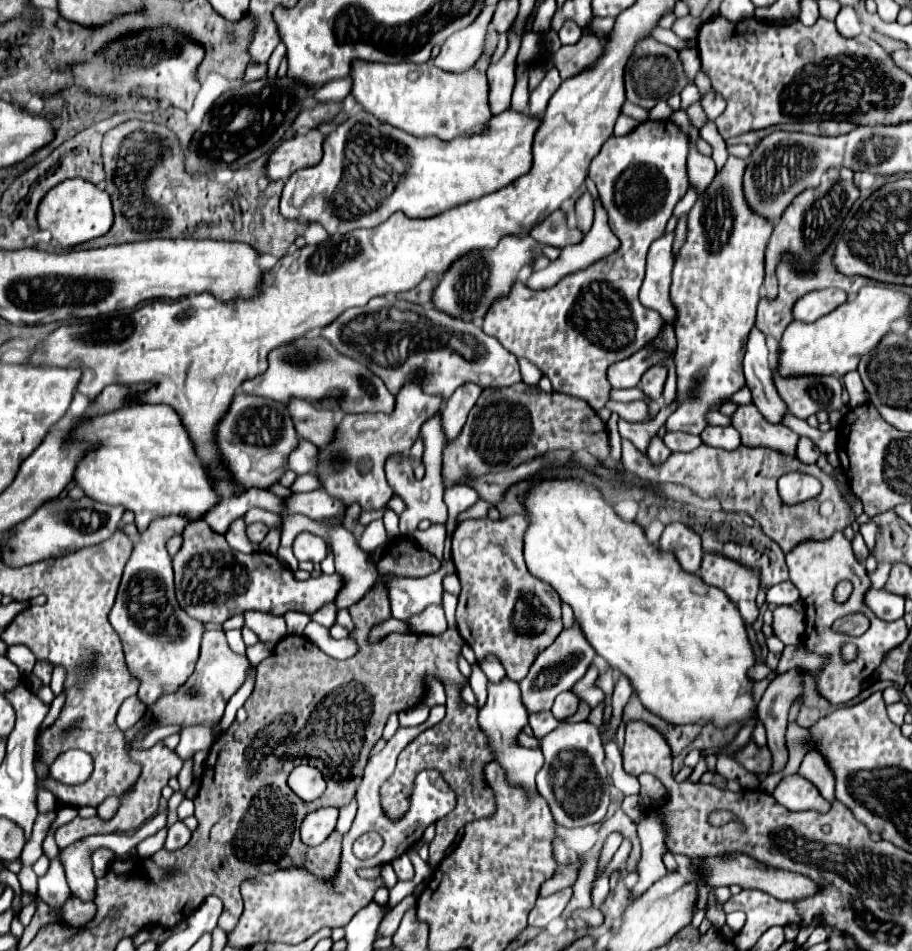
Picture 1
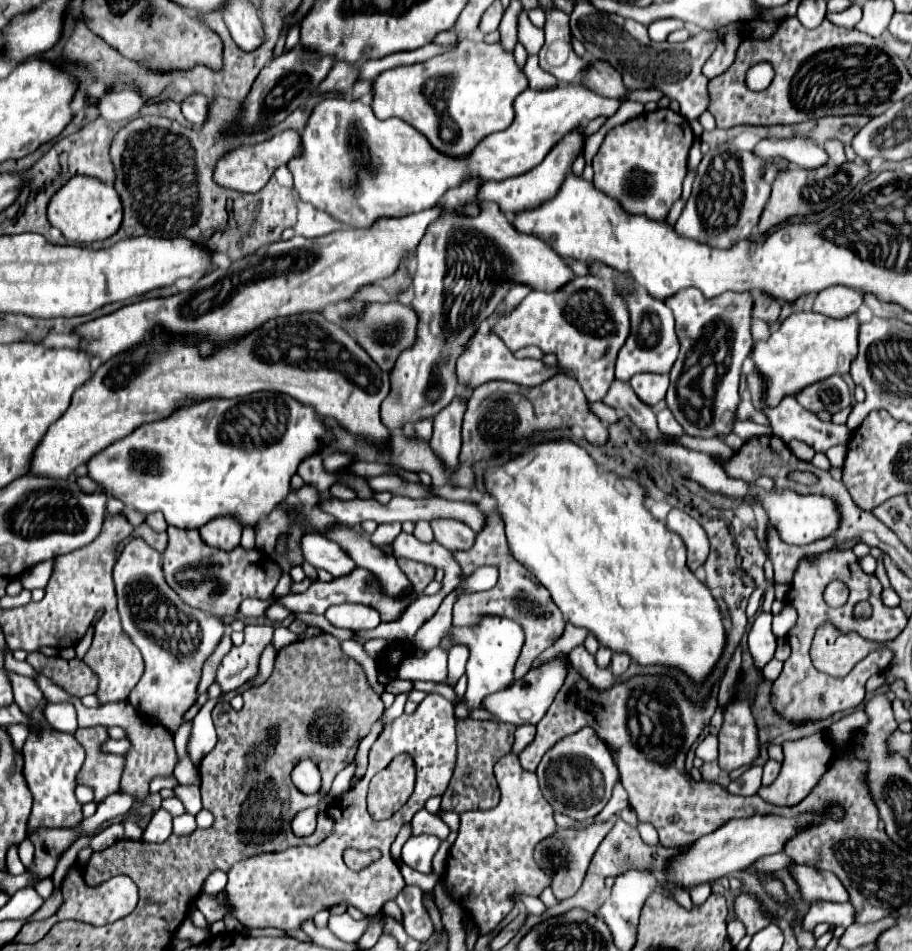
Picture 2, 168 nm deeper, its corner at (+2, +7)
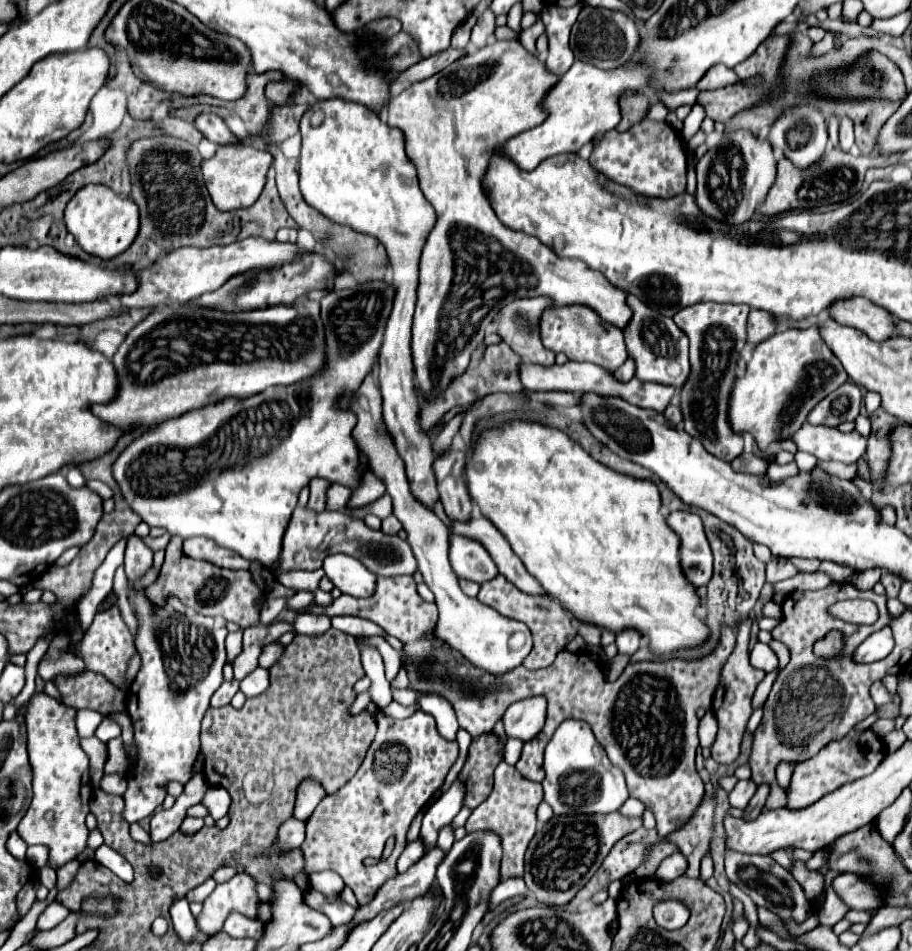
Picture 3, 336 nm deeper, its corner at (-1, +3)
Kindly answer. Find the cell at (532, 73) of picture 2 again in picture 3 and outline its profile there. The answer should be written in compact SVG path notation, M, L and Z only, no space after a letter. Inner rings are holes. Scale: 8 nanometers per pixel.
M539 19L533 27L523 29L523 35L521 35L521 45L523 45L529 53L537 55L537 49L535 49L535 39L537 39L543 31L545 31L545 29L543 29L543 23L541 23L541 19Z

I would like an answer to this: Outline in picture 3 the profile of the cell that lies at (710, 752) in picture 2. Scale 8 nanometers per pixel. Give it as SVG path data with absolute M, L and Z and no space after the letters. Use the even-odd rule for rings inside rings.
M709 711L705 713L705 717L701 719L701 729L699 729L699 739L701 739L701 747L709 749L715 743L717 737L717 721L715 715Z

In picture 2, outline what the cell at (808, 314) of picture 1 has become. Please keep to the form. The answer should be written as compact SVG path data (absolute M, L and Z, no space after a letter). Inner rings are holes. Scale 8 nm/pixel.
M832 285L814 297L812 311L834 319L844 319L858 313L862 301L864 301L864 295L860 291L844 285Z

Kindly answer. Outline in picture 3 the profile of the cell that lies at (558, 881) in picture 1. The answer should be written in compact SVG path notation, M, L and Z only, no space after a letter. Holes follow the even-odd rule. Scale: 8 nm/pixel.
M563 815L553 817L537 831L525 853L525 883L545 905L567 905L601 867L609 849L627 833L641 827L641 817L609 815Z

